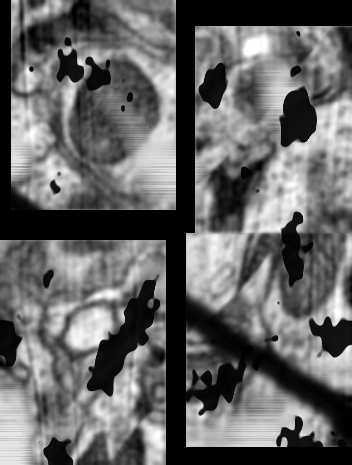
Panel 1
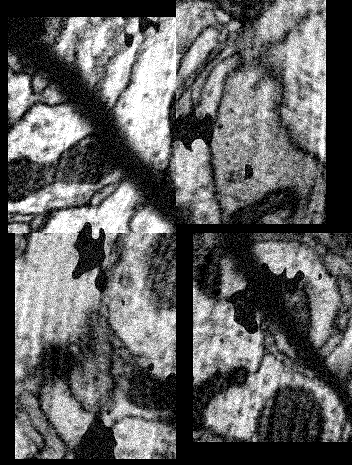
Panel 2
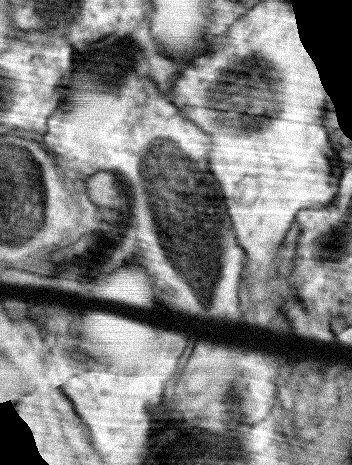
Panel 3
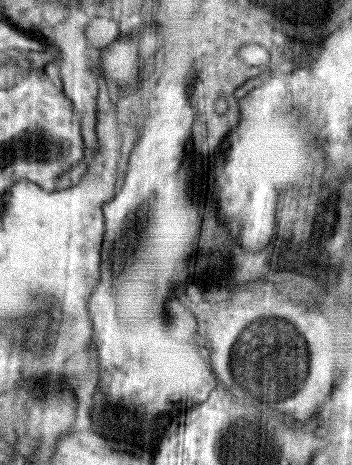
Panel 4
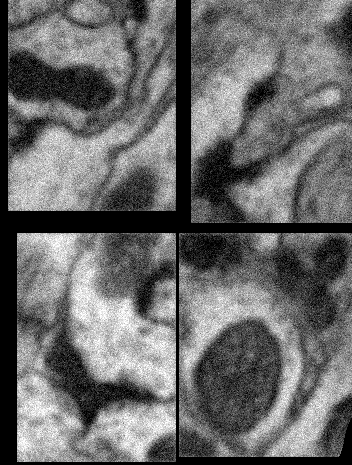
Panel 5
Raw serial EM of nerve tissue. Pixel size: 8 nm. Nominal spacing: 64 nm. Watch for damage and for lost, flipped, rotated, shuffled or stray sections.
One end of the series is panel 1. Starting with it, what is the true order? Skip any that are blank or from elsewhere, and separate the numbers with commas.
1, 3, 4, 5, 2

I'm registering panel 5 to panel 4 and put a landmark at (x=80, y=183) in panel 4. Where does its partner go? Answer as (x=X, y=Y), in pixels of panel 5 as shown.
(x=108, y=127)

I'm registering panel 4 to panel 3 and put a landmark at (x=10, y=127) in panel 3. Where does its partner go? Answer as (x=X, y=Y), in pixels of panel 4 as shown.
(x=240, y=408)

